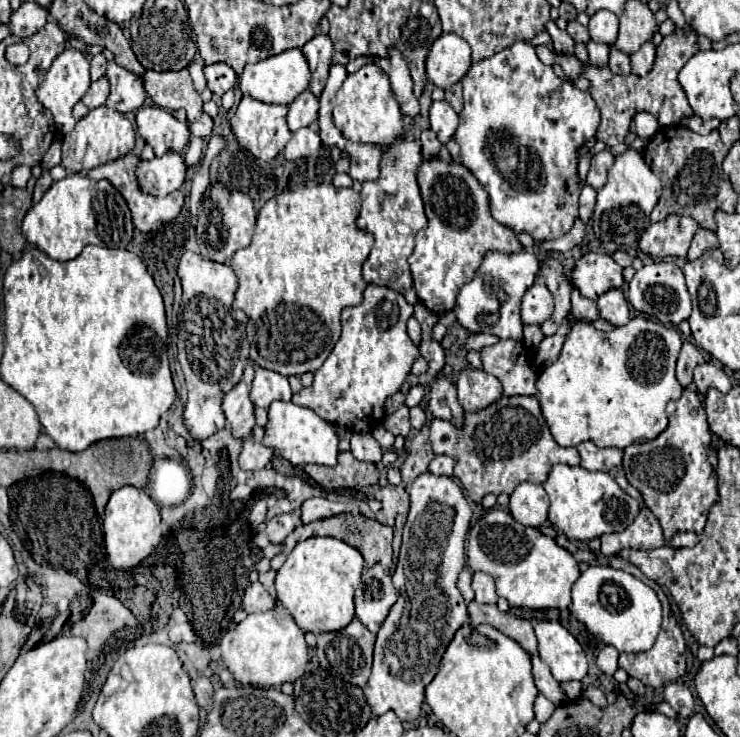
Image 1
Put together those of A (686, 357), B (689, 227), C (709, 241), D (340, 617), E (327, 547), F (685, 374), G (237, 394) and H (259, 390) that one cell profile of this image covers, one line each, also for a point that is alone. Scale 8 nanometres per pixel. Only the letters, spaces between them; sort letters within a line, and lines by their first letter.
A F
B
C
D E
G
H

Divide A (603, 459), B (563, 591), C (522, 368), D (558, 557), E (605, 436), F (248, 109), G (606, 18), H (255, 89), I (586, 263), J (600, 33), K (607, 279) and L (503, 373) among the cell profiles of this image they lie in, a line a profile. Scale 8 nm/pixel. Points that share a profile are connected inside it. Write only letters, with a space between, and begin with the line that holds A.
A
B D
C L
E
F
G J
H
I K

